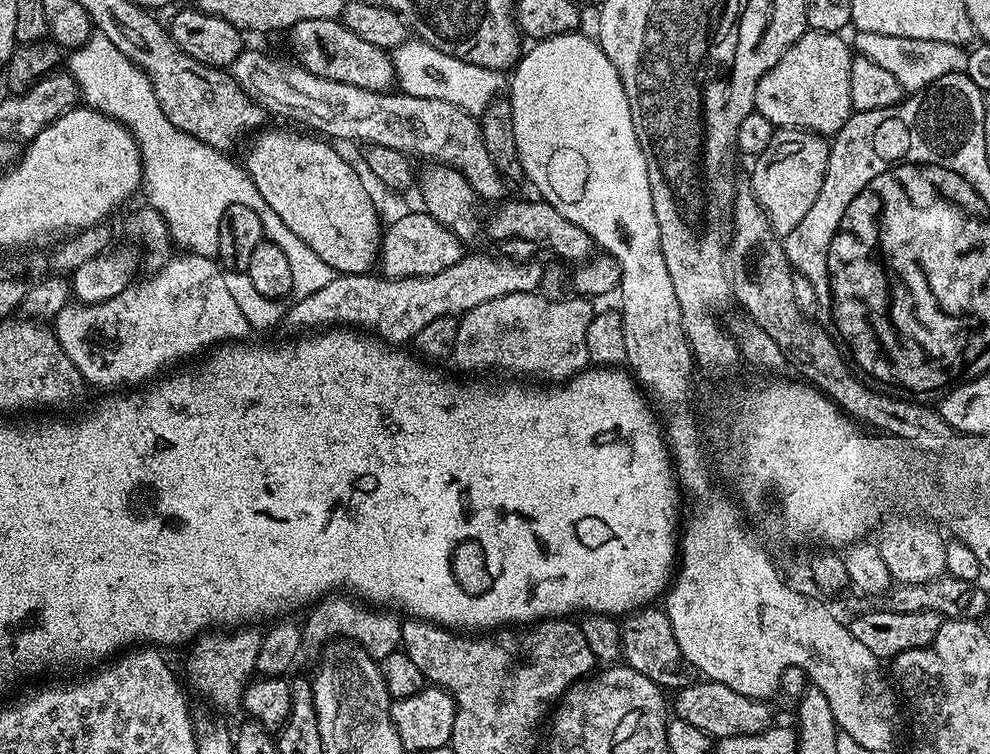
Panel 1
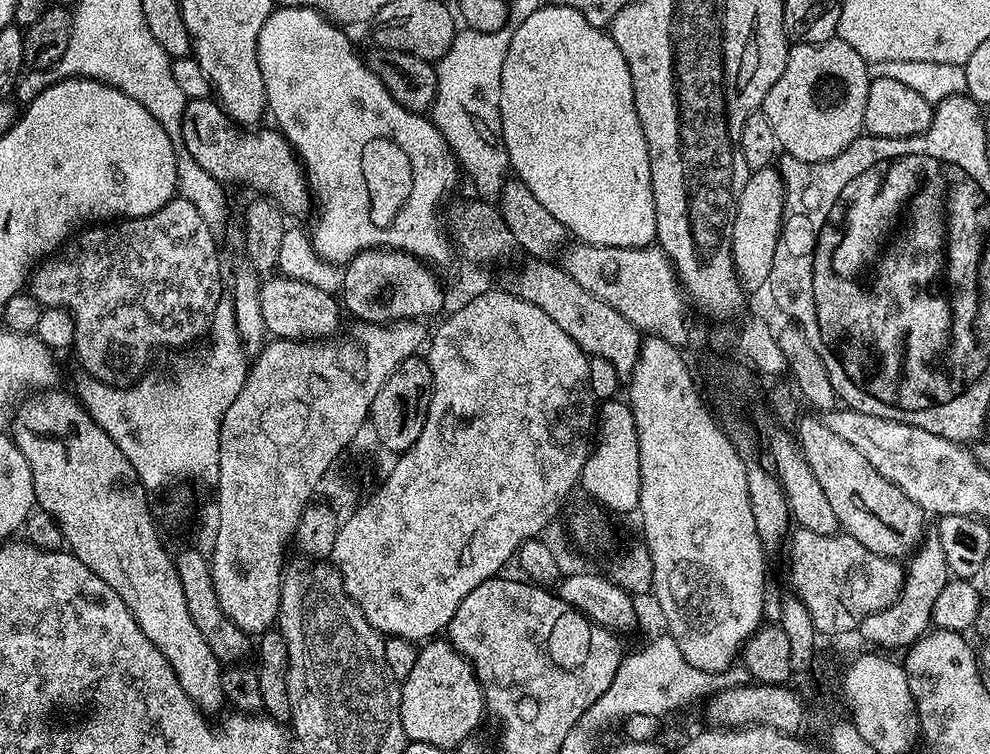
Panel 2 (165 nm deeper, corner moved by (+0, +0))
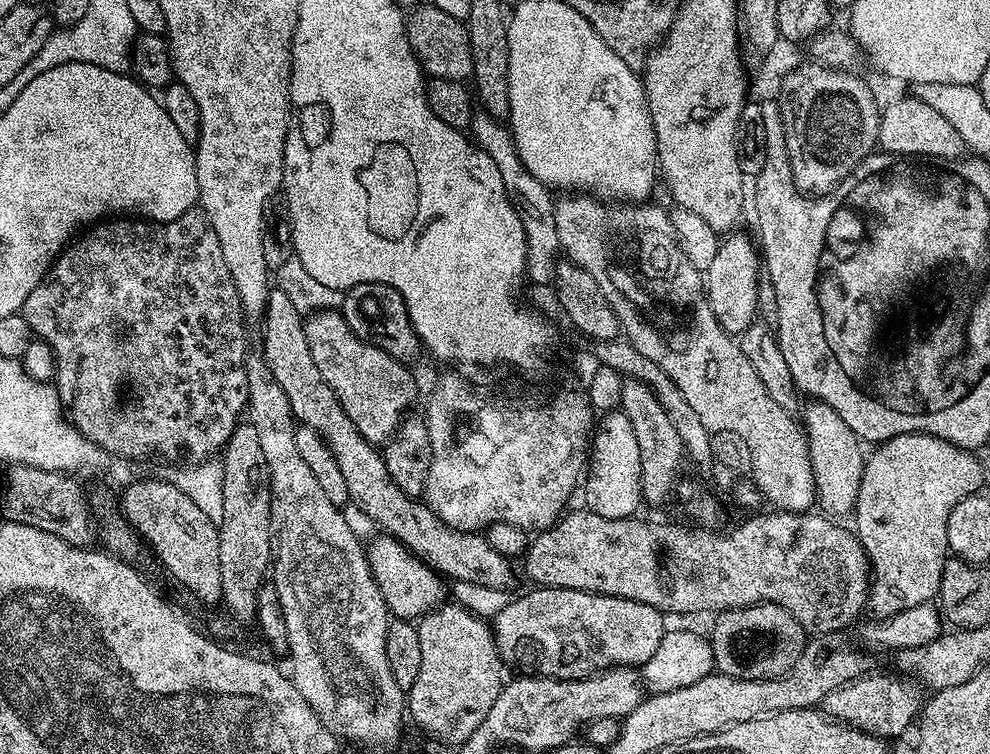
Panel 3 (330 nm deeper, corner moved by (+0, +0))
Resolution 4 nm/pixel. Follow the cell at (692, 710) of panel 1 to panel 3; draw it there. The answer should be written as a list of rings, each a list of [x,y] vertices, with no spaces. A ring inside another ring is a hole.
[[[876,672],[859,676],[851,684],[843,684],[830,694],[822,702],[822,708],[833,720],[842,724],[848,724],[851,728],[857,728],[870,736],[881,738],[900,738],[908,727],[917,723],[922,711],[921,685],[915,679],[903,674],[891,676],[888,672]]]

